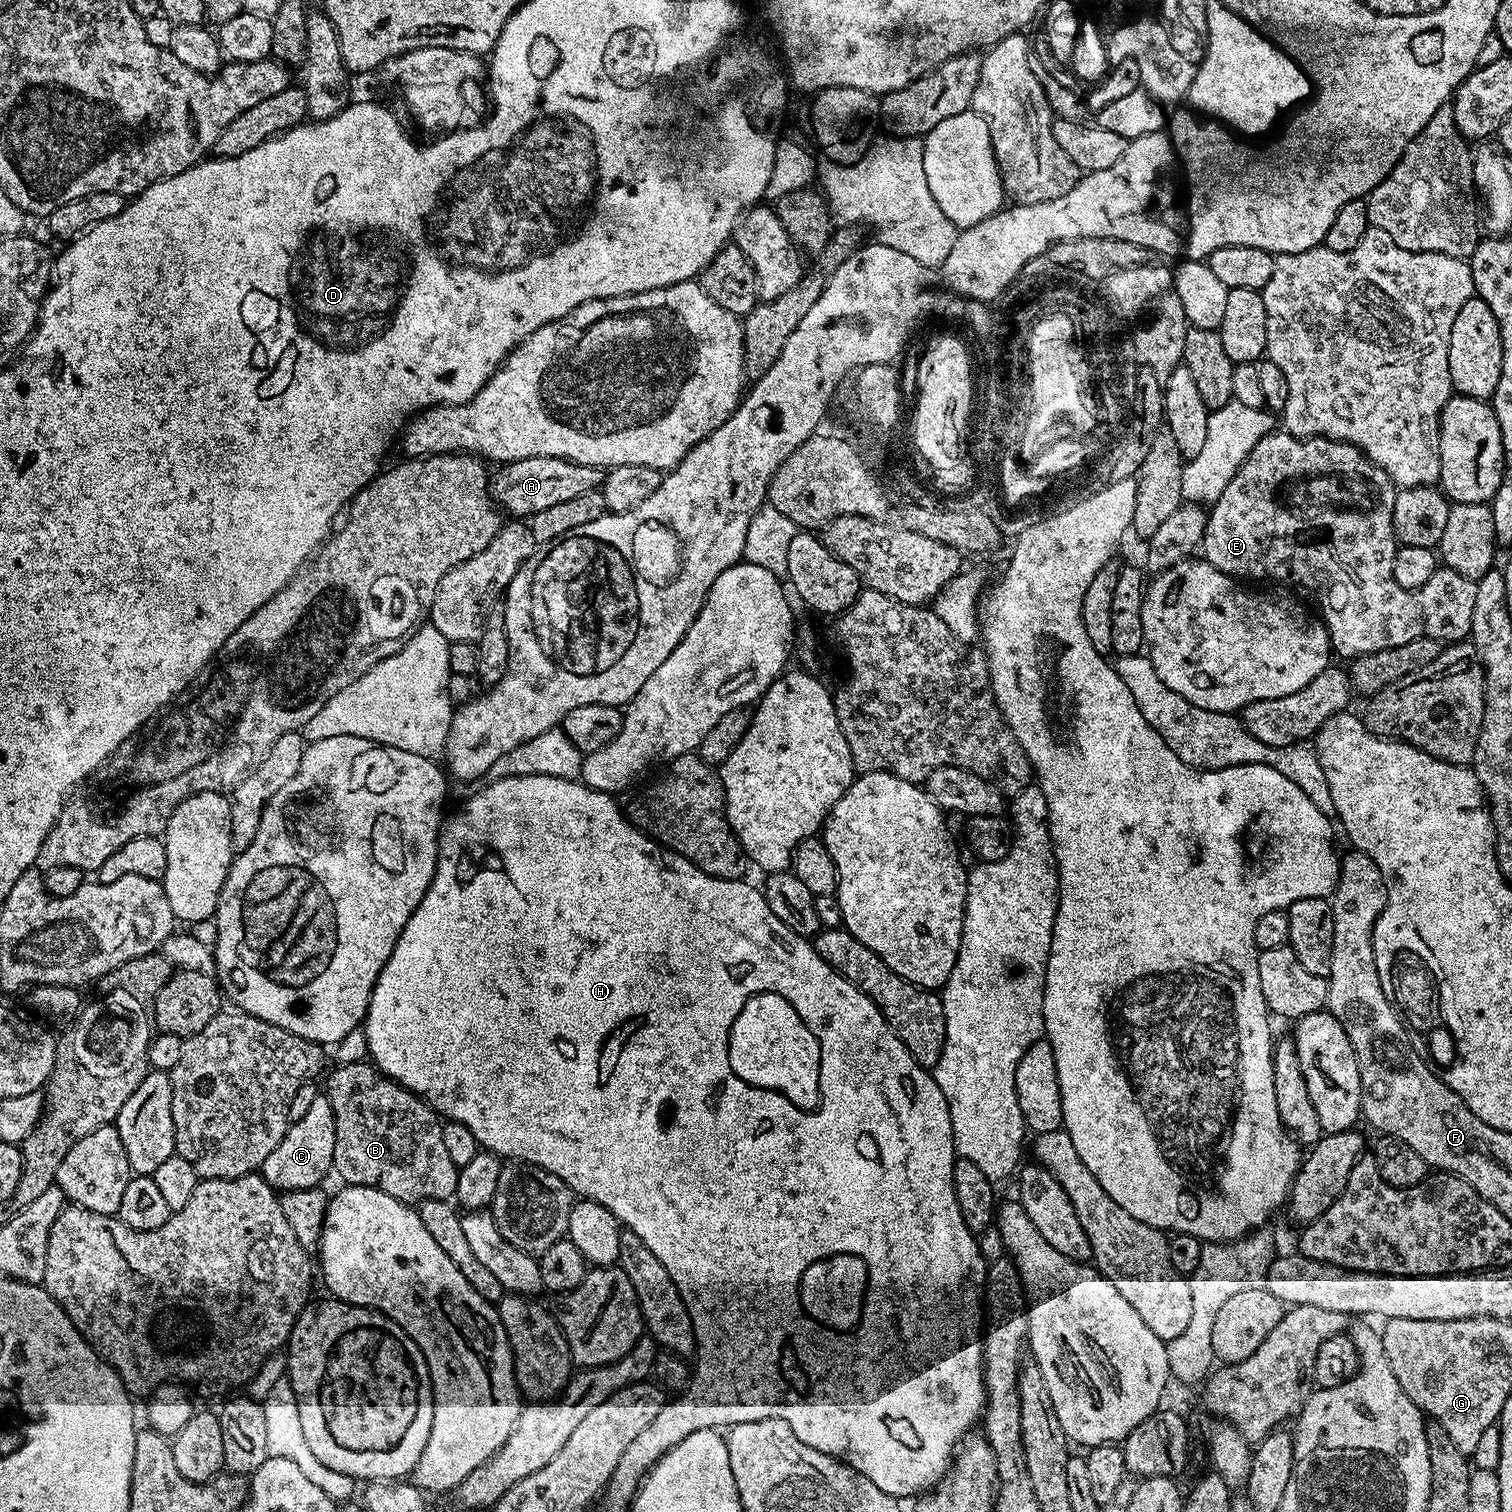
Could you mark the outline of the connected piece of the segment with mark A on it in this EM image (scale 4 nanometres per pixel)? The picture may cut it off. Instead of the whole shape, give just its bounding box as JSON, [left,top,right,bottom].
[490,456,605,518]

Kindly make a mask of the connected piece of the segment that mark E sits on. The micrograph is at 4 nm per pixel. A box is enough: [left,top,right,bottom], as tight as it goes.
[1202,430,1476,658]

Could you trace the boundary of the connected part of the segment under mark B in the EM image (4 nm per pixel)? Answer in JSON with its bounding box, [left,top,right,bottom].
[326,1062,460,1206]

